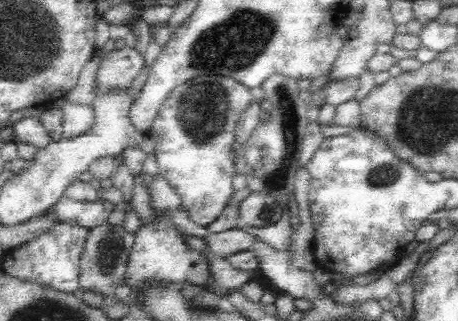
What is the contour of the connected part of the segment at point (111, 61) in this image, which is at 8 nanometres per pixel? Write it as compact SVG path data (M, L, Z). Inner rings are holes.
M137 46L111 50L99 67L99 93L115 84L130 84L144 65L145 53Z

